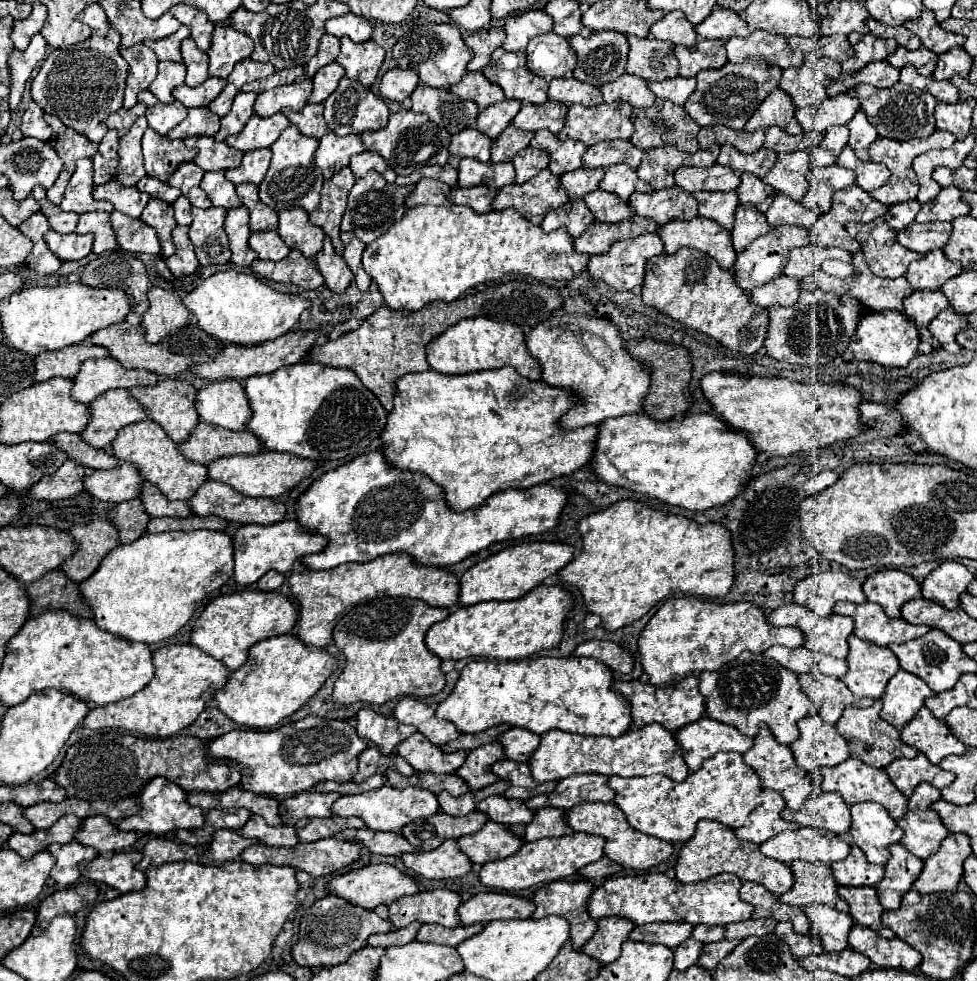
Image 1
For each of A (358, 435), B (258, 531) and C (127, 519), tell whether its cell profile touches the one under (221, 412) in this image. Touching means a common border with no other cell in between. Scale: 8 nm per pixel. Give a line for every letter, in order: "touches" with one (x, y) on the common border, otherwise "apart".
A: touches (249, 406)
B: apart
C: apart

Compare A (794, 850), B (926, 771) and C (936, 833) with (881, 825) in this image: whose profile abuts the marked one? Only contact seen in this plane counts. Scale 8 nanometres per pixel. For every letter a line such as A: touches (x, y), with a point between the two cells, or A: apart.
A: touches (845, 840)
B: apart
C: touches (901, 830)

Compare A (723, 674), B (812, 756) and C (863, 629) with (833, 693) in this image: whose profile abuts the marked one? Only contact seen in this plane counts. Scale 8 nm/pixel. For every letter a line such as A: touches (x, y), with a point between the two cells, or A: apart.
A: touches (805, 692)
B: touches (823, 719)
C: apart

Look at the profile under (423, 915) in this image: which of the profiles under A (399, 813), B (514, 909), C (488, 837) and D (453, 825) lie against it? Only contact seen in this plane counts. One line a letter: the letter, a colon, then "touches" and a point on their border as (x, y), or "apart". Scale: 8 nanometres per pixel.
A: apart
B: touches (459, 913)
C: apart
D: apart

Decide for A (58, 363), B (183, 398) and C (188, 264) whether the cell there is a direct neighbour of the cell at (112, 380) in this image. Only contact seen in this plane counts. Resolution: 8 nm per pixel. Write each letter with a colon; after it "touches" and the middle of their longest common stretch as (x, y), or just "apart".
A: touches (86, 360)
B: touches (143, 385)
C: apart

